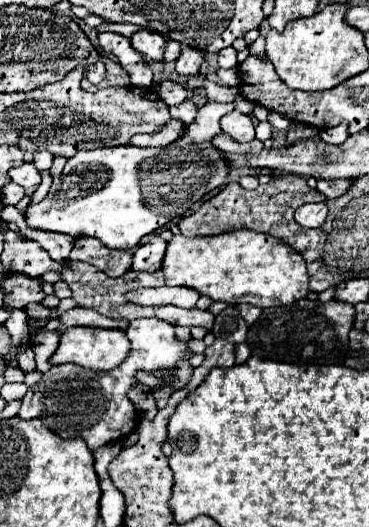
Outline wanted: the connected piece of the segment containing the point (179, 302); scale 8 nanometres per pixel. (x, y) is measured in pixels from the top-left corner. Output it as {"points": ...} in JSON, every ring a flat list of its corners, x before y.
{"points":[[147,287,147,289,133,289,125,293,125,299,135,305,175,305,175,307,185,307,193,309,197,303,197,293,193,289,181,289,181,287]]}

